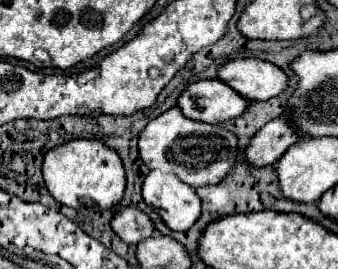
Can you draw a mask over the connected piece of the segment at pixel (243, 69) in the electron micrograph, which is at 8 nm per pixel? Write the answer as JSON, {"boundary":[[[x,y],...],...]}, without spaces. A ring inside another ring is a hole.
{"boundary":[[[259,58],[229,60],[217,78],[249,100],[275,98],[289,86],[289,76],[279,66]]]}

